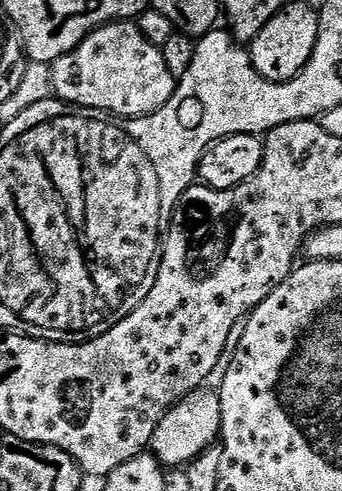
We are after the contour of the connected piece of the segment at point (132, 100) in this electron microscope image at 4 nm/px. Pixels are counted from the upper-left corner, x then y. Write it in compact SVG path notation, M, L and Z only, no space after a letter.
M133 21L107 23L92 31L74 51L59 57L52 69L53 95L62 103L108 111L123 119L141 119L163 109L178 84L163 61L161 48L151 45Z

